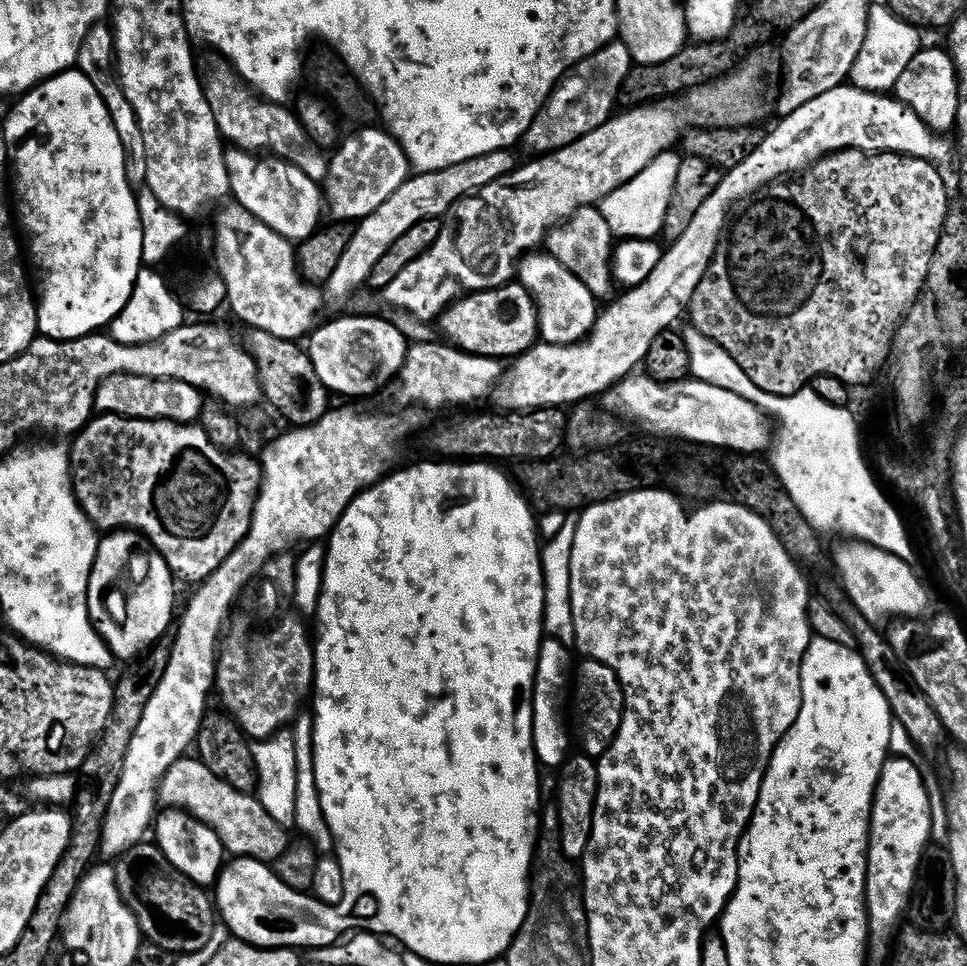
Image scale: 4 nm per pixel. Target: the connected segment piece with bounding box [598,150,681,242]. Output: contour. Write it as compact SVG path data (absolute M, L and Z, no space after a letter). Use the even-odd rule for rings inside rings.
M668 151L650 162L637 177L614 190L598 205L598 211L616 238L627 238L632 242L648 242L651 236L659 237L664 228L666 210L670 204L674 182L678 178L681 157ZM624 236L624 237L620 237Z

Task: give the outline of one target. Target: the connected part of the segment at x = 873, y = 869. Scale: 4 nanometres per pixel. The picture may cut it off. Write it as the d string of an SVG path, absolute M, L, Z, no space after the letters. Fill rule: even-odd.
M895 758L885 763L872 801L872 822L868 838L868 885L864 887L868 931L873 945L893 939L897 931L896 923L899 922L908 899L914 896L918 873L925 859L924 847L932 836L932 804L928 799L930 793L924 785L924 773L919 767L916 769L910 761Z

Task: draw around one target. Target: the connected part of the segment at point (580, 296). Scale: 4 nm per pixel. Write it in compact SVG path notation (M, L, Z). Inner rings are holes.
M540 254L523 261L522 268L528 271L528 277L523 277L522 283L536 304L539 339L546 344L581 343L596 324L597 297L593 296L592 291L573 269L563 268L551 255L538 255Z

